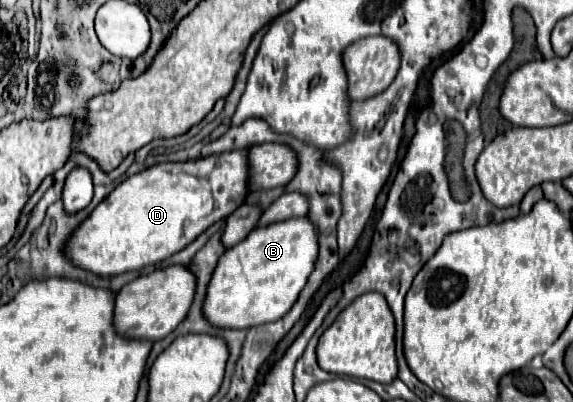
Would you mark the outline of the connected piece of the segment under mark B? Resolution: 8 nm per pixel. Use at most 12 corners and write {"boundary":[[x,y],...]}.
{"boundary":[[305,216],[225,250],[203,316],[243,330],[279,320],[317,260]]}

